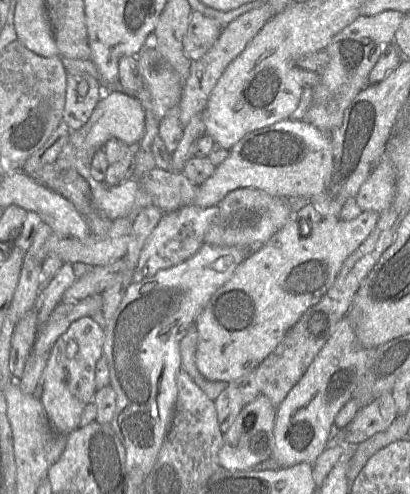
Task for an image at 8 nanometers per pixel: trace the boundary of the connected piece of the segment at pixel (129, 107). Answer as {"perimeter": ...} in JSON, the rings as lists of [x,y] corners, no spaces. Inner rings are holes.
{"perimeter":[[[119,91],[105,92],[88,121],[80,129],[70,132],[56,163],[61,166],[71,166],[89,184],[103,183],[91,180],[90,166],[94,153],[102,149],[110,138],[116,138],[128,146],[137,145],[145,130],[144,122],[144,110],[136,96],[129,96]]]}

